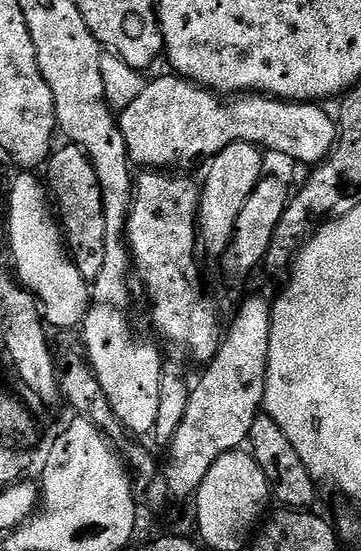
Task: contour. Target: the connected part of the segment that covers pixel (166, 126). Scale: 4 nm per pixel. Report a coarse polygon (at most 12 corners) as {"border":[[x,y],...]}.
{"border":[[182,77],[125,104],[135,164],[253,143],[318,165],[340,127],[314,101],[229,98]]}

